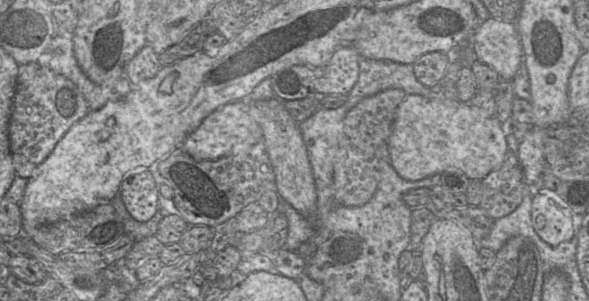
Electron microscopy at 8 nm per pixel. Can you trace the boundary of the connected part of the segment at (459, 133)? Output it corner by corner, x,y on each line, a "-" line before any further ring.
407,94
393,120
389,160
398,175
409,181
446,169
458,169
470,179
482,180
504,161
509,150
506,137
497,117
483,114
470,103

